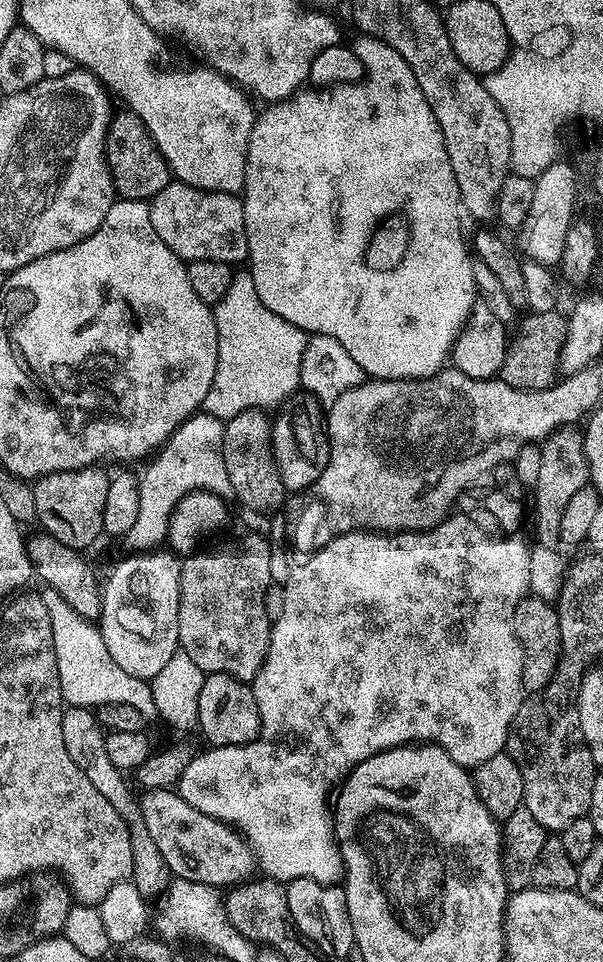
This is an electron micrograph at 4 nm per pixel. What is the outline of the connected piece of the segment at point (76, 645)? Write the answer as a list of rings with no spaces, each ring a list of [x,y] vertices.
[[[45,587],[42,595],[46,610],[50,610],[50,626],[54,630],[54,654],[58,658],[58,678],[65,705],[95,710],[101,704],[126,702],[126,706],[134,706],[134,710],[138,710],[145,721],[155,721],[157,715],[151,683],[142,678],[134,678],[134,674],[126,674],[126,670],[122,670],[122,666],[114,662],[110,650],[106,650],[106,642],[99,627],[75,613],[55,590]]]

